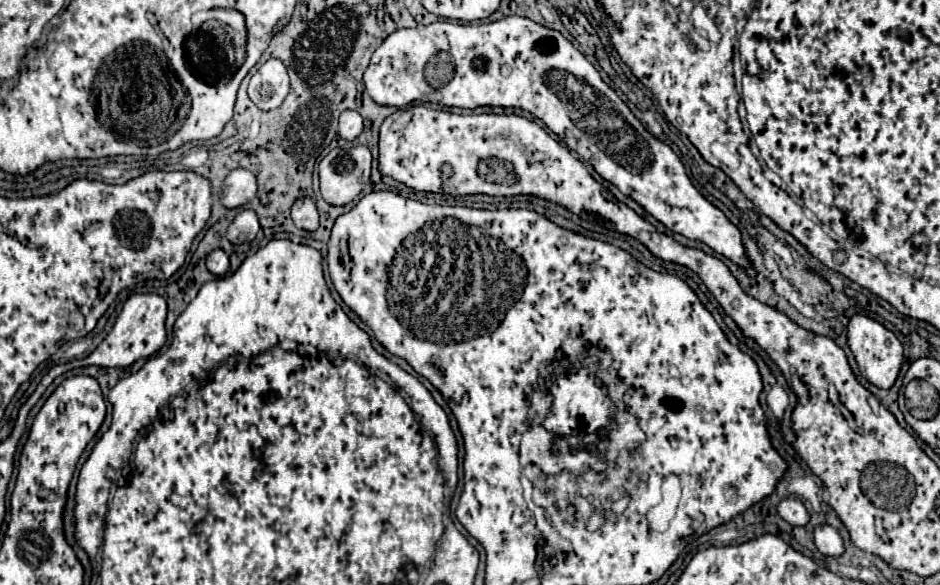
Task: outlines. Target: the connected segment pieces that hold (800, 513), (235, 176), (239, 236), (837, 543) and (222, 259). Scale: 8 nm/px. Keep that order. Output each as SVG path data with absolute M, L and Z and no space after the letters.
M785 499L785 501L781 501L777 511L791 525L803 527L803 525L809 523L809 511L805 509L805 505L799 499Z
M233 169L227 175L227 179L223 181L221 203L227 209L241 207L241 205L249 203L255 195L257 195L257 179L247 169Z
M243 209L237 213L237 217L233 219L233 223L227 229L227 239L233 245L241 245L241 243L251 243L255 239L259 231L259 219L255 211Z
M821 525L815 529L815 545L827 557L841 557L845 553L843 537L829 525Z
M215 249L215 251L209 253L209 257L207 257L207 269L209 269L213 275L223 277L223 275L229 271L229 255L227 255L223 249Z

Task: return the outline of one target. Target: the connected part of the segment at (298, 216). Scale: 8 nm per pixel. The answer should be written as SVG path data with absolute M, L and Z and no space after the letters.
M311 197L297 199L291 209L291 219L299 229L315 231L319 227L319 211L315 207L315 201Z

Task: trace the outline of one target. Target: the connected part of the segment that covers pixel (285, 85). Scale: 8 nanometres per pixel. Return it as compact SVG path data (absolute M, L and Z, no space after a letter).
M281 59L263 63L249 81L249 97L259 109L277 109L289 93L289 75Z

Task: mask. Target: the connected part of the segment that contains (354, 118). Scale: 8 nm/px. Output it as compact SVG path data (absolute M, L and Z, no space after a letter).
M343 111L339 117L339 135L345 141L355 141L363 131L363 117L357 111Z

